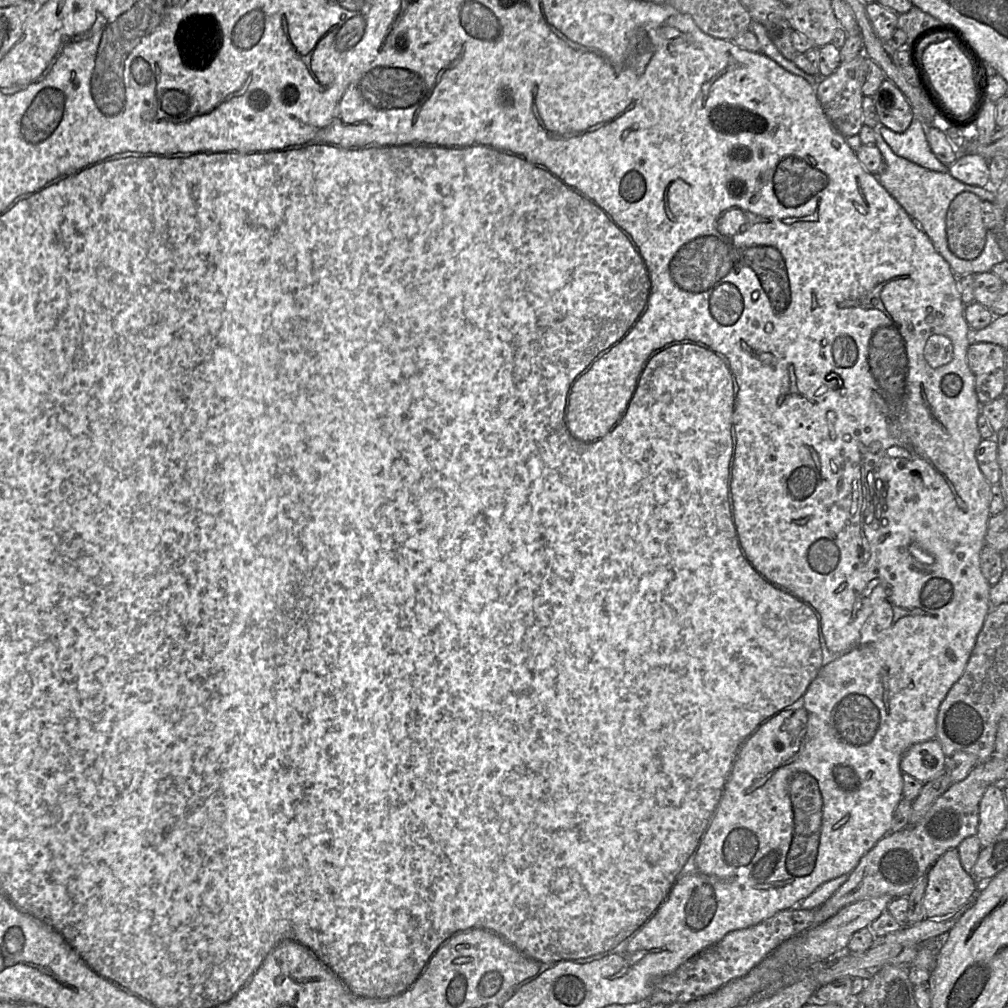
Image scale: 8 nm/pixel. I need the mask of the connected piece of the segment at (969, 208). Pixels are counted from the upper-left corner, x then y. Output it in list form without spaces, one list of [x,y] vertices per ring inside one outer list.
[[[959,193],[946,215],[946,240],[950,251],[960,259],[973,260],[984,249],[987,228],[982,217],[982,200],[974,193]]]

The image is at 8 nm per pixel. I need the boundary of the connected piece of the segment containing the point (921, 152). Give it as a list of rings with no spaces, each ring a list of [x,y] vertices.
[[[914,118],[902,133],[894,132],[884,125],[880,125],[878,131],[896,155],[932,171],[948,172],[948,167],[931,151],[926,139],[926,128],[919,119]]]

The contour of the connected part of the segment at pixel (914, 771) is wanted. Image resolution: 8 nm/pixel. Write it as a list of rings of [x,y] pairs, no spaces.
[[[936,739],[913,744],[902,756],[900,769],[922,784],[946,771],[947,756]]]

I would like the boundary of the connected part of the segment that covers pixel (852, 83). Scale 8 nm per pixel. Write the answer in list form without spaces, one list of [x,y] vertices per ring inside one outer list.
[[[863,53],[855,57],[849,62],[841,62],[839,67],[829,76],[820,78],[819,83],[816,85],[816,96],[820,105],[831,124],[839,131],[843,136],[850,137],[859,134],[861,127],[863,126],[863,93],[862,85],[865,78],[866,62],[864,61],[867,56]]]

